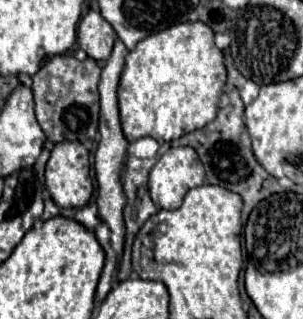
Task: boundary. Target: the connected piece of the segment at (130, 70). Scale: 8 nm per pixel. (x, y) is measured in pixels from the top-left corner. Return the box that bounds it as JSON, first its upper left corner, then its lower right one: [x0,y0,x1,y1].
[117,21,227,143]

